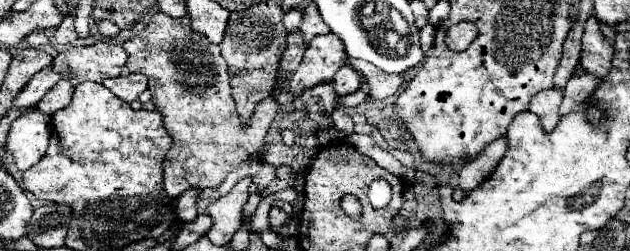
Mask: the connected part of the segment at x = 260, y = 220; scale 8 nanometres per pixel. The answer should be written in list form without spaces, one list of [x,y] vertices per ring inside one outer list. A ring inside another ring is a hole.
[[[273,195],[263,197],[259,207],[257,207],[257,211],[255,211],[255,215],[253,215],[253,219],[251,219],[251,225],[253,225],[253,229],[257,233],[263,231],[263,229],[269,229],[269,209],[273,207],[273,201],[275,201]]]

